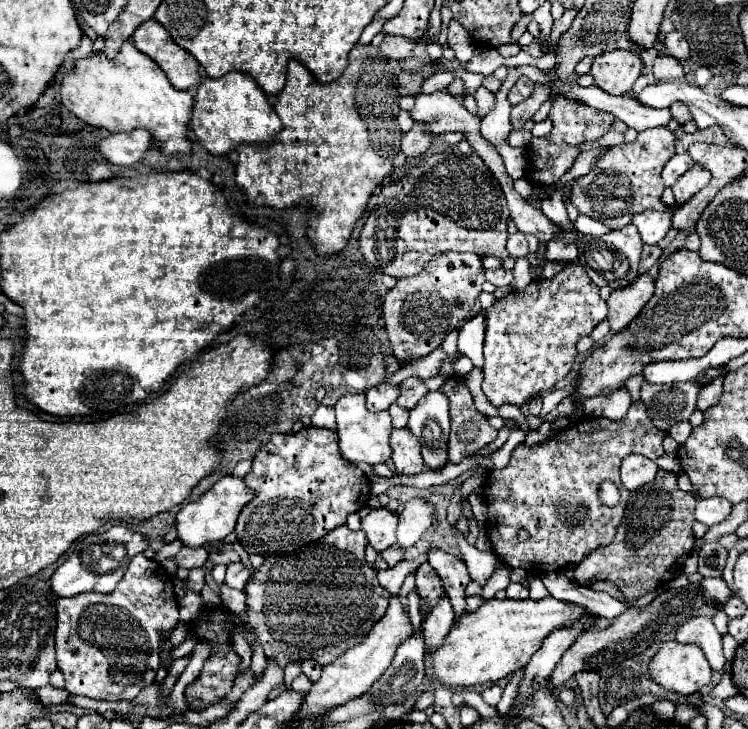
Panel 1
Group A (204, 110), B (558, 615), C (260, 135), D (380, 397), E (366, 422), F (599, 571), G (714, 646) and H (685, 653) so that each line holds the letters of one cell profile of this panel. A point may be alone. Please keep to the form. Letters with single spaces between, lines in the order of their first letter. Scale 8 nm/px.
A C
B
D
E
F
G
H

